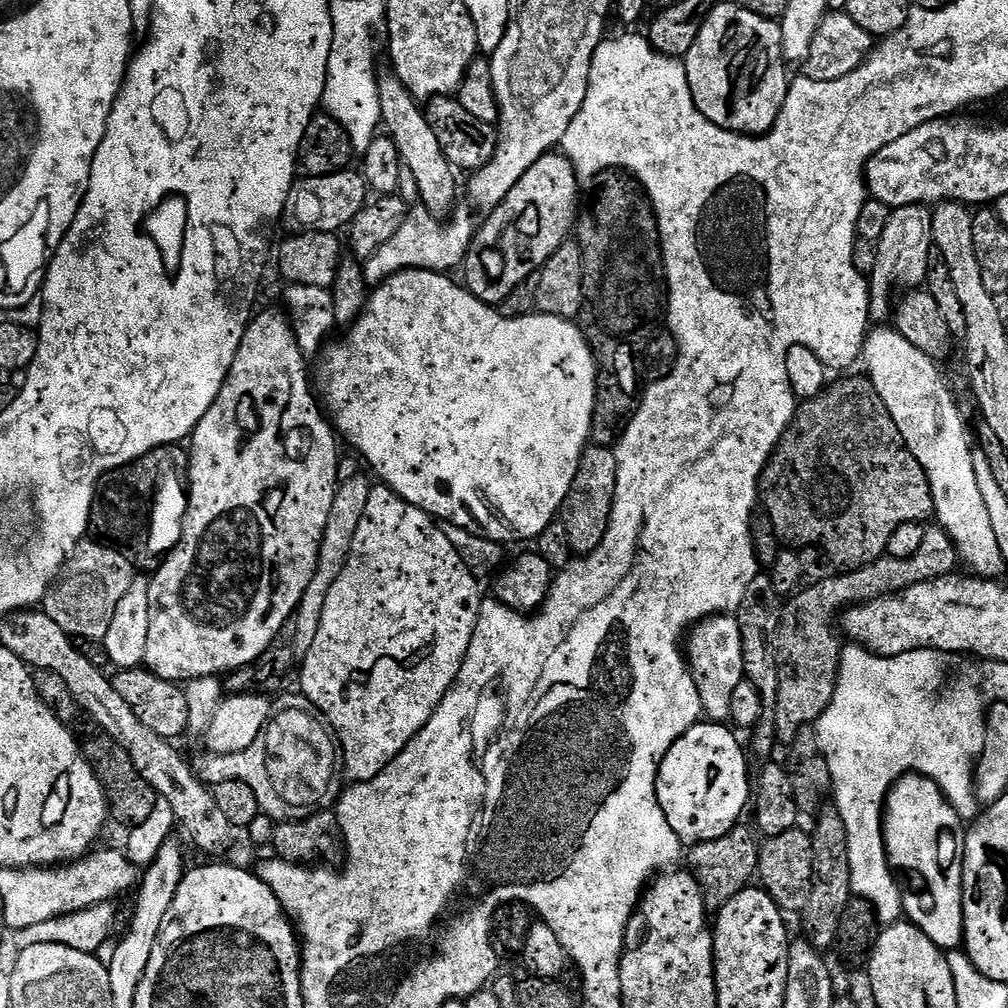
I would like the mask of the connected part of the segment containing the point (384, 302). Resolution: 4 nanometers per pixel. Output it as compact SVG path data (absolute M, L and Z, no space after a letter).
M411 268L375 285L362 314L347 329L348 340L340 340L337 344L332 342L325 347L319 361L318 392L335 431L343 439L345 436L364 455L365 462L384 479L381 481L406 502L418 506L437 521L461 527L470 534L503 546L516 544L519 540L535 541L542 530L559 517L566 494L570 494L570 486L574 486L584 449L589 447L596 409L596 359L576 320L543 314L519 316L511 320L493 305L483 304L463 283L455 284L452 278L442 272Z

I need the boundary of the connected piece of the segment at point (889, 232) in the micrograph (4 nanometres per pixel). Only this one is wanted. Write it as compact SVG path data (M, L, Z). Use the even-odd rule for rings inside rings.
M911 204L895 209L889 215L886 230L882 230L882 238L876 251L876 264L870 273L870 316L873 321L884 322L889 319L890 309L894 304L892 291L896 284L901 284L904 290L916 290L925 283L933 250L932 213L925 205Z

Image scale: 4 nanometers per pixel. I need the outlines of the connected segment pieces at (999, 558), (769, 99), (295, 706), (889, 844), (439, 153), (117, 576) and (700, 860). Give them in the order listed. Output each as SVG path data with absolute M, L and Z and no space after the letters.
M888 326L869 331L864 340L862 364L868 367L866 375L894 418L902 442L906 442L910 454L918 458L930 482L935 523L952 539L963 567L965 564L967 571L977 578L1000 578L1006 563L998 548L986 503L978 490L972 457L974 448L968 445L968 428L951 390L940 377L938 364Z
M717 2L710 10L710 14L706 18L706 22L702 26L702 30L698 30L698 38L694 42L694 46L690 46L688 55L683 57L684 69L688 75L690 82L690 94L694 98L696 108L709 120L714 122L719 128L724 128L727 132L737 134L763 134L768 132L778 118L778 114L782 110L782 106L788 97L788 86L790 83L790 75L788 76L789 65L784 58L784 43L782 42L782 30L779 23L774 20L767 20L758 14L750 14L750 10L742 10L742 6L738 6L734 2Z
M302 694L296 696L281 695L275 701L272 715L268 718L268 725L260 733L258 743L246 746L246 750L235 752L229 756L209 755L204 764L202 779L208 786L223 780L241 780L254 790L258 798L258 806L265 817L269 816L272 822L285 820L305 820L316 812L331 809L341 795L341 785L336 785L338 776L338 744L330 731L329 725L319 715L313 714L312 703Z
M919 774L902 776L889 790L884 801L884 849L888 852L888 863L891 864L893 873L898 877L899 883L902 885L900 897L904 903L903 915L916 927L920 928L922 934L926 934L926 938L930 938L930 942L934 942L942 950L959 949L964 943L964 853L962 849L965 835L966 824L965 821L961 820L960 813L953 810L942 789L928 776Z
M391 70L385 72L385 76L383 73L376 77L378 106L383 127L398 146L400 161L418 181L419 203L433 218L447 217L458 204L456 201L457 169L453 168L452 163L446 158L438 142L438 134L434 134L425 109L421 107L416 97L410 94L410 90L406 90L406 86L396 77L395 72Z
M99 542L88 543L81 543L76 551L64 561L60 575L56 577L52 587L44 595L42 611L72 638L81 636L103 642L106 638L106 630L110 630L110 621L114 619L114 610L118 610L118 602L122 602L126 590L130 590L134 579L134 569L132 563L126 558L122 558L122 554L118 554L114 549L105 548Z
M744 827L731 828L726 834L722 834L722 838L691 845L692 853L688 856L692 863L690 871L700 884L700 893L704 896L704 904L709 913L719 912L722 906L726 906L726 902L730 902L730 898L737 896L743 888L749 887L757 875L761 841L751 827Z

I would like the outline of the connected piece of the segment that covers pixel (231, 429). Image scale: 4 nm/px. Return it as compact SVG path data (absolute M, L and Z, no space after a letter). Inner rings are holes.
M257 311L248 322L248 328L244 331L238 354L230 366L230 374L226 378L214 406L210 406L210 410L206 410L202 422L198 422L196 431L190 437L192 452L190 448L190 455L186 460L188 509L184 515L182 534L175 548L163 557L162 563L155 569L156 577L151 577L148 585L150 634L146 634L144 664L148 671L153 672L158 678L173 682L187 682L203 676L216 678L219 677L219 672L231 674L247 668L267 648L271 648L277 637L283 633L280 631L283 630L284 623L287 620L289 623L293 619L306 586L310 586L310 578L314 578L322 534L326 530L326 522L330 518L334 494L338 487L336 467L339 466L340 460L336 457L338 436L329 417L322 411L322 404L314 391L313 381L312 384L308 381L308 364L309 361L302 354L300 347L296 345L292 321L288 319L287 315L283 311Z

